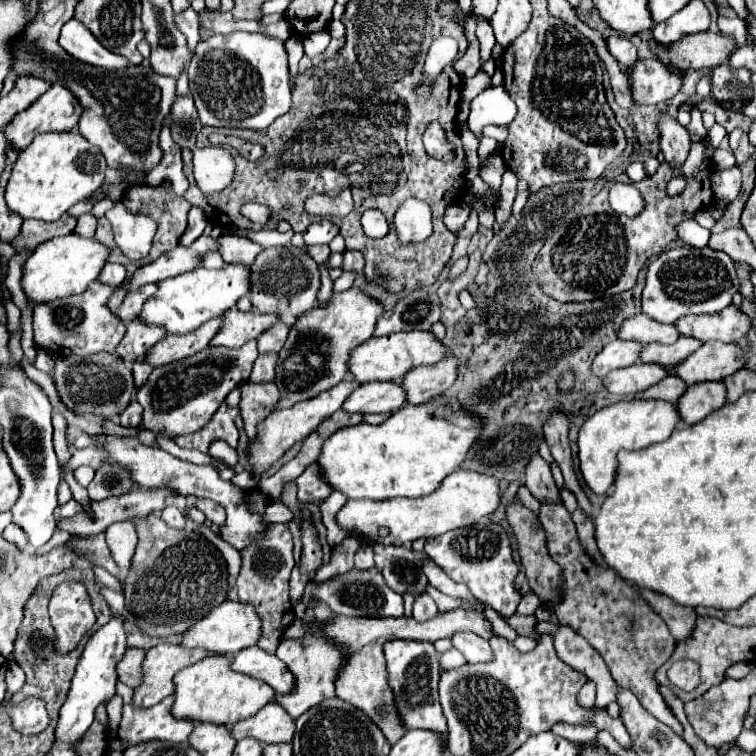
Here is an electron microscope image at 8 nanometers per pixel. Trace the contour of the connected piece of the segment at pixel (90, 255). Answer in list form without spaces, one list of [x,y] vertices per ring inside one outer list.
[[[71,232],[67,236],[51,238],[37,246],[37,250],[27,258],[23,266],[23,278],[21,286],[23,292],[37,304],[37,302],[49,302],[53,298],[63,298],[71,294],[81,294],[87,290],[89,282],[97,280],[103,266],[107,264],[111,250],[97,242],[95,238],[81,238],[79,234]]]

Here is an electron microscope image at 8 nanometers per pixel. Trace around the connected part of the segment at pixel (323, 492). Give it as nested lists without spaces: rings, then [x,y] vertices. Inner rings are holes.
[[[311,464],[299,478],[297,478],[297,498],[299,502],[323,502],[333,490],[325,486],[325,480],[321,478],[321,470],[317,470],[317,464]]]

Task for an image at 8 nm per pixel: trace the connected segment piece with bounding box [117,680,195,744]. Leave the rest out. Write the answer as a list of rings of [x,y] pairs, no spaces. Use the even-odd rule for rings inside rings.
[[[117,680],[117,694],[123,696],[123,720],[119,724],[121,740],[129,744],[147,740],[187,742],[189,730],[193,730],[195,722],[177,722],[177,718],[169,714],[169,702],[173,702],[173,696],[149,710],[137,710],[137,706],[133,706],[133,690],[121,684],[121,680]]]

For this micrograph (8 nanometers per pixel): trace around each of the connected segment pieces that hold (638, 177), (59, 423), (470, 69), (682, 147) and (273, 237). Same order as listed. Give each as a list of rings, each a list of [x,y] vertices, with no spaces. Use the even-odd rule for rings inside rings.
[[[633,162],[633,164],[629,164],[625,172],[627,172],[627,176],[629,176],[633,182],[641,182],[641,180],[647,178],[647,172],[645,172],[645,168],[643,168],[641,162]]]
[[[53,415],[53,444],[58,461],[65,465],[71,458],[67,442],[67,421],[62,415]]]
[[[471,44],[465,56],[455,62],[455,70],[459,72],[459,76],[471,78],[477,72],[477,68],[479,68],[479,44]]]
[[[667,112],[659,114],[657,130],[659,130],[659,146],[665,160],[675,168],[681,166],[689,152],[689,132],[677,122],[677,118],[673,118]]]
[[[245,230],[245,236],[249,236],[251,240],[255,240],[255,242],[259,242],[261,246],[265,246],[265,248],[271,248],[271,246],[285,246],[291,238],[293,238],[293,230],[289,230],[289,232],[285,232],[285,234],[281,234],[281,232],[277,232],[277,230],[263,230],[263,232],[247,232]]]

